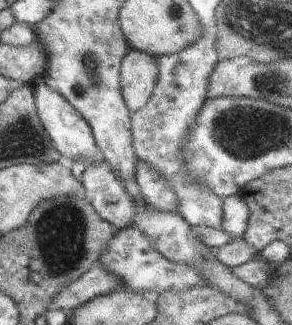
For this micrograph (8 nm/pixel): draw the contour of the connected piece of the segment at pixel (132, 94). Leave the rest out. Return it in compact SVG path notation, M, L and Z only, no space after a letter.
M131 48L123 57L120 66L122 95L131 112L141 110L151 98L159 78L156 58Z

